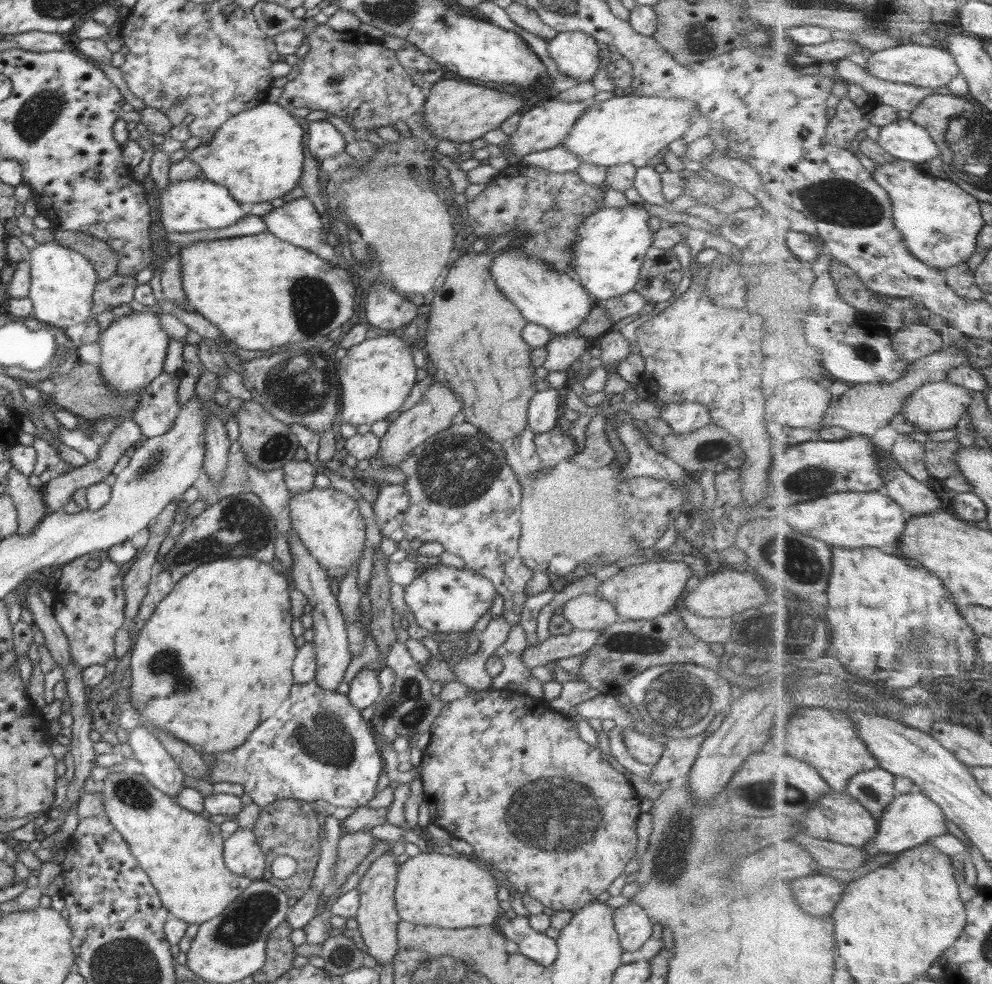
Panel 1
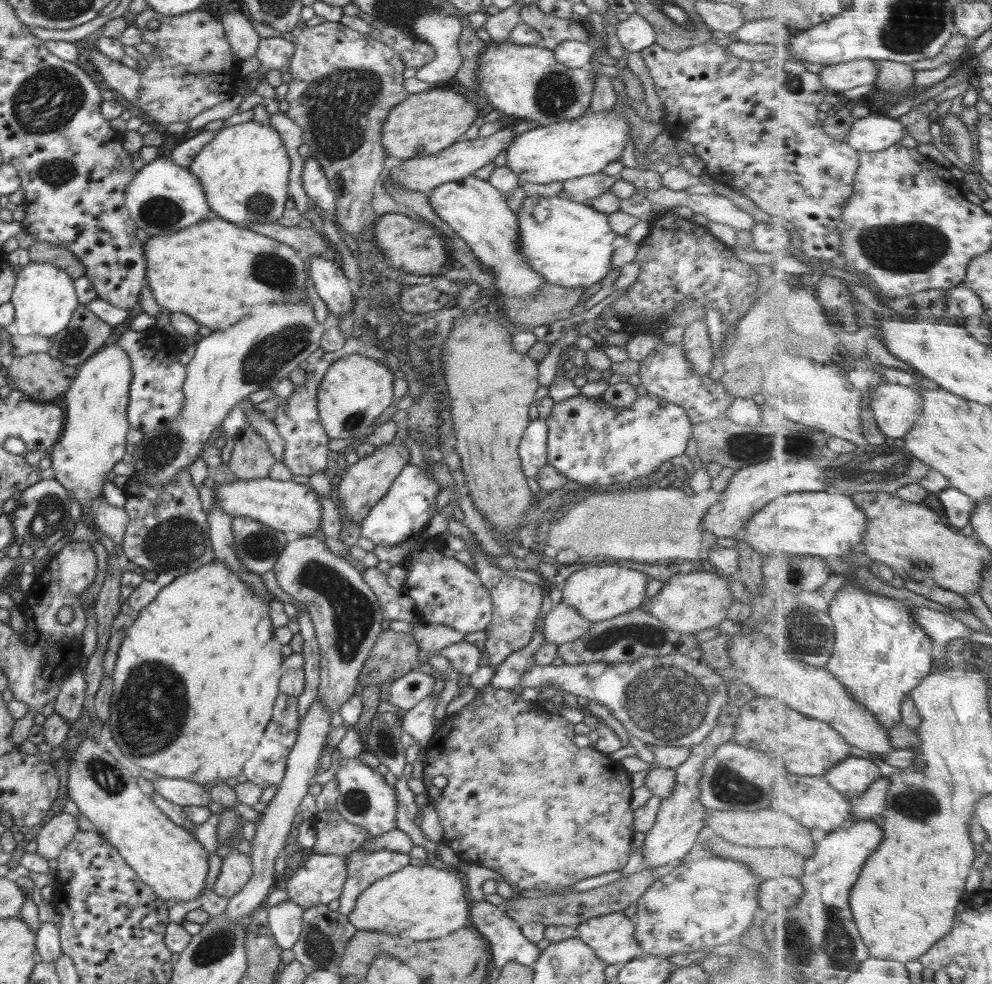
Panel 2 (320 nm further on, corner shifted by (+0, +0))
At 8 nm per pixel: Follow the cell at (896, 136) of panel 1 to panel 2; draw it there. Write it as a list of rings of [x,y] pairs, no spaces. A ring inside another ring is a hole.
[[[878,114],[857,119],[846,144],[861,153],[880,152],[900,144],[908,135],[908,128],[897,118]]]

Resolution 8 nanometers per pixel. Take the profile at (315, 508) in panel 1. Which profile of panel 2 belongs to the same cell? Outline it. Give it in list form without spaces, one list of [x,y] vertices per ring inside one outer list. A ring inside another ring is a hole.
[[[268,477],[247,481],[236,479],[231,483],[216,485],[215,500],[231,517],[247,516],[289,537],[308,536],[320,529],[321,504],[317,498],[318,494],[308,484],[299,484],[292,480],[274,480]]]

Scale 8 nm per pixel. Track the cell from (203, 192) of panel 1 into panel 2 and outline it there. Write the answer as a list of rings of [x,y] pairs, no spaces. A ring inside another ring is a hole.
[[[158,156],[154,162],[145,164],[142,170],[136,171],[124,192],[124,199],[124,205],[136,227],[149,236],[176,234],[188,226],[196,226],[212,214],[198,178],[188,168],[177,166],[169,157]]]

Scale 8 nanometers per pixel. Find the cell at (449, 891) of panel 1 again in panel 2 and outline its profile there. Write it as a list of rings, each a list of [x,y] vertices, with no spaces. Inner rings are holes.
[[[408,864],[363,890],[347,917],[358,931],[376,931],[416,941],[432,940],[469,926],[470,901],[468,898],[466,880],[457,870],[446,871],[430,865],[418,867]]]

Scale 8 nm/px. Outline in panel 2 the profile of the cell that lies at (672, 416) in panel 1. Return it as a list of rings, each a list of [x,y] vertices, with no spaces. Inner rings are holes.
[[[649,393],[637,396],[630,408],[615,409],[601,397],[576,395],[575,397],[555,402],[546,418],[548,425],[547,464],[550,464],[568,481],[585,486],[612,486],[638,478],[647,478],[667,461],[681,456],[687,449],[688,438],[693,431],[687,412],[676,403],[662,400]]]

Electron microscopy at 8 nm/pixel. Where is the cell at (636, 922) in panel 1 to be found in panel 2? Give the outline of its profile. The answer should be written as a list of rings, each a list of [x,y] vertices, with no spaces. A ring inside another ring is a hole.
[[[622,911],[589,918],[577,932],[606,965],[623,965],[644,954],[633,935],[634,924]]]

